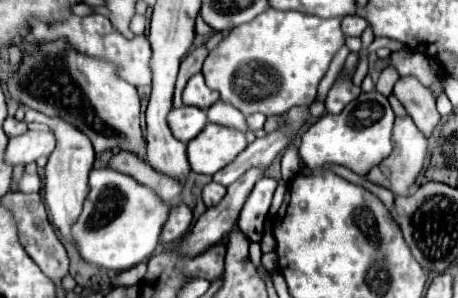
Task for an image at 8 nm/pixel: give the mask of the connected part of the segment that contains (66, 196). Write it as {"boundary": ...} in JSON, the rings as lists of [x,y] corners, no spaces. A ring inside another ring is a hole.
{"boundary":[[[27,109],[24,116],[25,123],[31,123],[41,121],[41,123],[47,123],[55,135],[57,135],[57,147],[55,151],[49,155],[49,161],[45,165],[45,181],[43,181],[43,199],[45,199],[45,207],[49,211],[49,219],[51,219],[51,225],[71,243],[75,245],[73,241],[73,235],[71,235],[71,229],[75,225],[75,221],[79,219],[81,215],[81,209],[83,209],[83,201],[87,199],[87,193],[89,193],[89,183],[87,183],[87,175],[93,167],[93,161],[95,161],[95,153],[93,153],[93,145],[91,141],[87,139],[87,135],[79,133],[77,129],[73,129],[71,125],[63,123],[61,119],[47,119],[45,115],[39,115],[37,111]]]}

